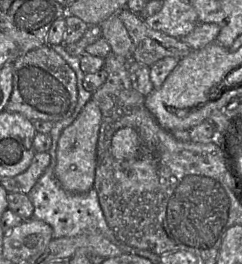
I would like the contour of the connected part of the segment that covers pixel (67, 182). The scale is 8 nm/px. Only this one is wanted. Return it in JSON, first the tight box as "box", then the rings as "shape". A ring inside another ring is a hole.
{"box":[54,100,101,194],"shape":[[[90,100],[73,123],[62,131],[57,145],[54,175],[64,190],[80,194],[94,187],[97,142],[101,122],[101,110],[94,100]]]}

